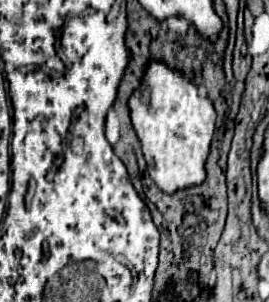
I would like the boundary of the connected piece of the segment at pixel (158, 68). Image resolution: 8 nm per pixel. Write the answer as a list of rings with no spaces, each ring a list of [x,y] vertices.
[[[152,61],[148,71],[144,73],[140,89],[134,91],[128,105],[132,125],[138,133],[148,163],[148,175],[158,185],[158,189],[172,195],[180,189],[204,183],[204,163],[210,153],[216,121],[212,101],[198,97],[196,85],[184,79],[182,73],[170,71],[160,61]]]

